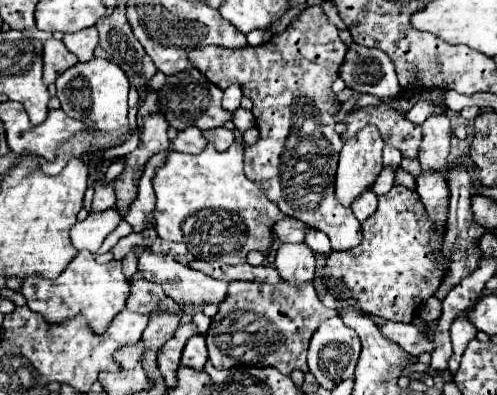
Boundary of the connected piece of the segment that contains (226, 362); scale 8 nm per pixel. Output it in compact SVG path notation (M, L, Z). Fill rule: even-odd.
M232 281L224 303L218 307L206 331L210 363L216 369L230 369L242 363L256 367L272 365L284 375L290 375L292 369L302 369L306 373L308 341L318 325L334 315L334 309L322 305L312 283L302 283L300 287L282 283L272 287L256 281Z

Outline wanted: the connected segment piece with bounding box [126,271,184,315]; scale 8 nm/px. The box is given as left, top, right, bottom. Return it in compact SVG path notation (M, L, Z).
M136 271L134 277L130 279L130 297L126 301L126 309L142 315L150 315L152 311L168 311L174 315L184 313L182 305L168 299L168 295L164 295L160 283L146 281L140 275L140 271Z

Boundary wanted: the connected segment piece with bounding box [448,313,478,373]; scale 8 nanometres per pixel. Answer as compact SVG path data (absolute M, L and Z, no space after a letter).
M462 313L462 315L458 315L458 317L454 319L454 323L452 323L452 327L450 327L454 353L452 353L450 361L448 361L448 369L450 369L452 373L456 373L456 369L458 369L458 365L460 365L460 359L462 359L462 353L464 353L468 341L470 341L472 337L476 337L476 331L478 331L478 329L470 323L468 313Z

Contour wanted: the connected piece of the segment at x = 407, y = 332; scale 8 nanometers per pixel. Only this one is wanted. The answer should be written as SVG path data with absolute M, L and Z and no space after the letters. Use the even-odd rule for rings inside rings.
M386 319L378 327L386 339L398 343L408 355L416 357L420 353L432 351L432 341L416 325L406 325L406 323L396 323L396 321Z

